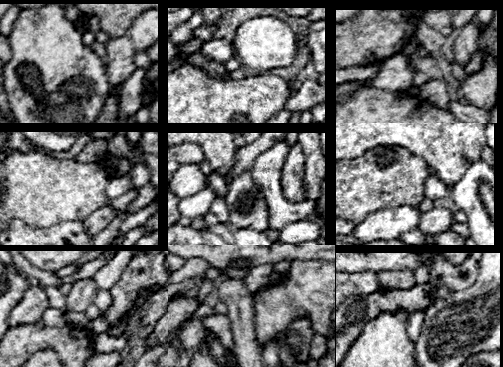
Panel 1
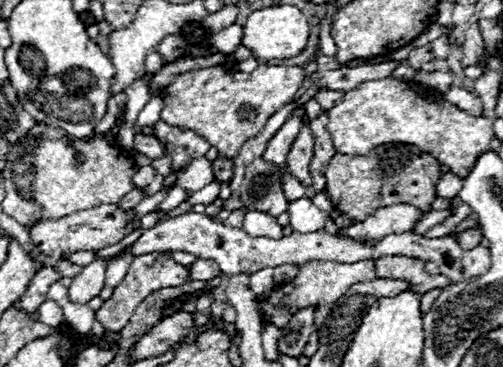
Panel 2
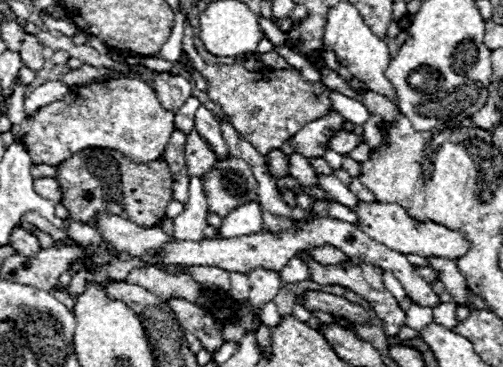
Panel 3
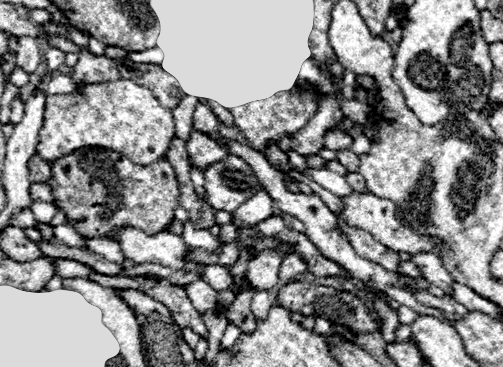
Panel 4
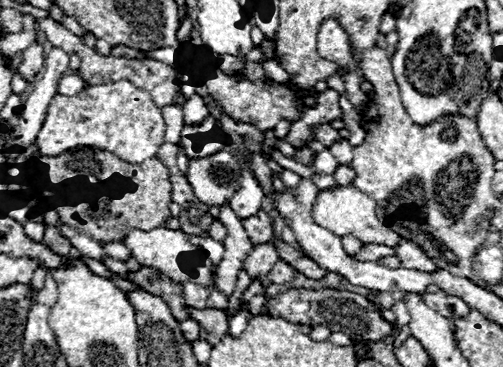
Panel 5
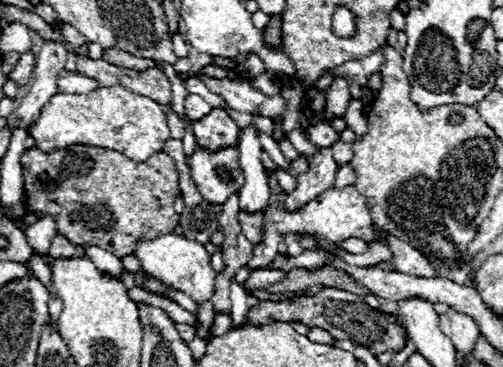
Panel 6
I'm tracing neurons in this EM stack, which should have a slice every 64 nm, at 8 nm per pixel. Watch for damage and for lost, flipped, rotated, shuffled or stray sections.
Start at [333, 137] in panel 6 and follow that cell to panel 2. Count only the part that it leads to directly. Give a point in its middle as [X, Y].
[148, 145]

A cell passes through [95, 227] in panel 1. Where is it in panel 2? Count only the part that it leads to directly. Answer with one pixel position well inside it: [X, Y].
[132, 201]

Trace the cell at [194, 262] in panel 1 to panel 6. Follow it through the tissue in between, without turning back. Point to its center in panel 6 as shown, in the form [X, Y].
[258, 280]

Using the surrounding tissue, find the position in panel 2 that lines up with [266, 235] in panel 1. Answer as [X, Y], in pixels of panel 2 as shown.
[277, 223]

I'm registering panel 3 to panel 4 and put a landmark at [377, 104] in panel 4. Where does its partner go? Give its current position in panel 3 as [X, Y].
[375, 107]

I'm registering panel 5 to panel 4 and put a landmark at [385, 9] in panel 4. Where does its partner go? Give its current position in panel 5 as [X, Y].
[379, 15]

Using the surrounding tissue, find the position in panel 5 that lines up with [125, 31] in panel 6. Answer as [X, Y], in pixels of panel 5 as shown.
[136, 24]

